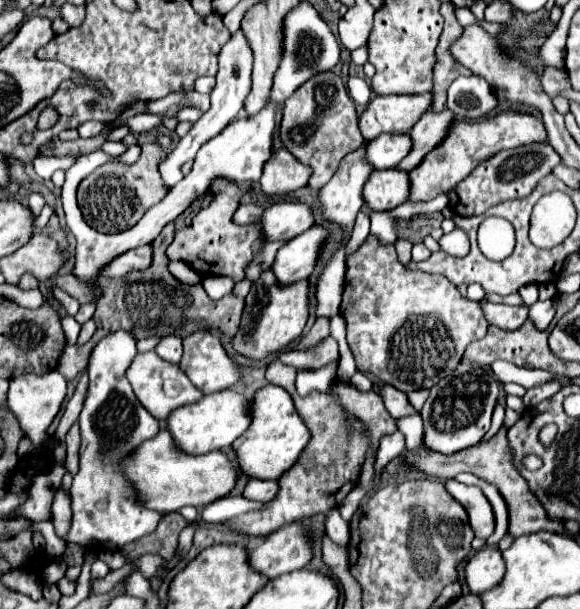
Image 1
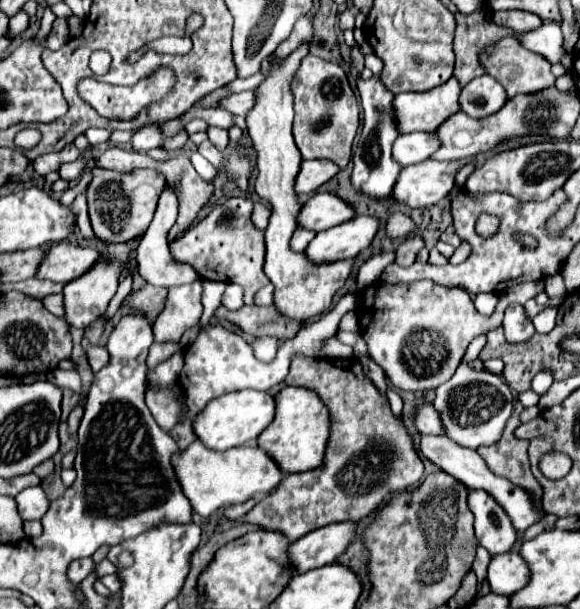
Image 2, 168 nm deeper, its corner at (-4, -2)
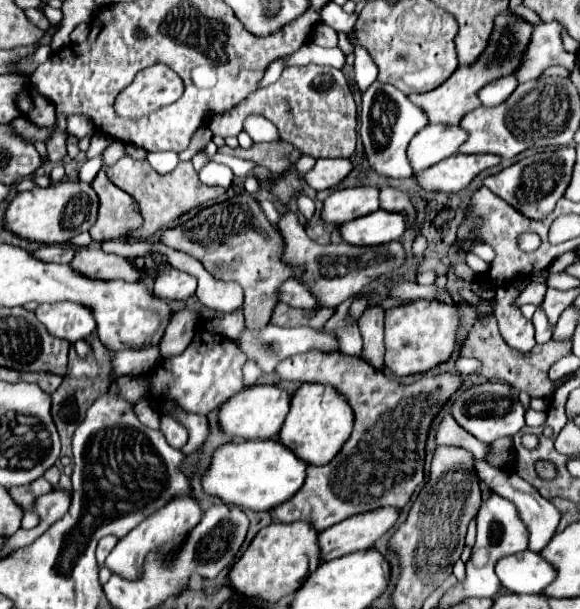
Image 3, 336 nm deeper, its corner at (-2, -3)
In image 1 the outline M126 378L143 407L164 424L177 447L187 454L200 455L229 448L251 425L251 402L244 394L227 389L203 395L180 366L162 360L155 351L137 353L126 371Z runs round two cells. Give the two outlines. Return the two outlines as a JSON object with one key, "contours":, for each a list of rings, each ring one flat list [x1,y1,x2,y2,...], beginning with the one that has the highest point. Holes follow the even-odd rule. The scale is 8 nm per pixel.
{"contours":[[[155,351,137,353,126,371,126,378,137,395,137,399,147,411,163,425,171,412,193,404,202,398,203,393,195,388,181,367,162,360]],[[227,389,203,395,197,402,177,408,171,412,164,426,172,433,173,440,181,451,200,455,229,448,245,433,251,421,251,402,241,392]]]}

